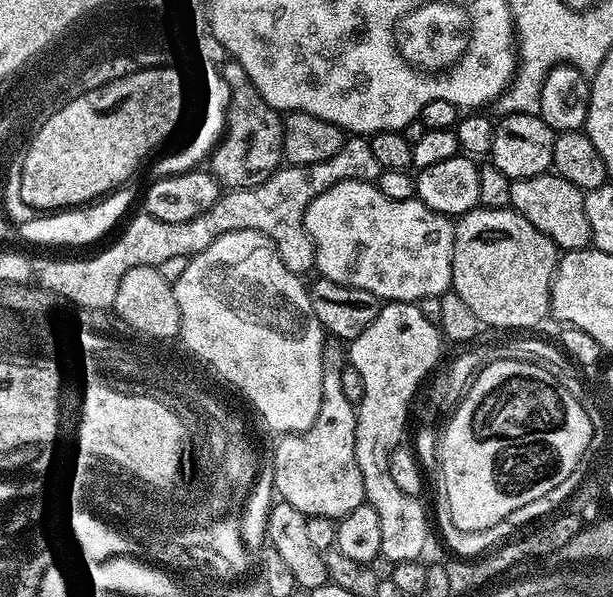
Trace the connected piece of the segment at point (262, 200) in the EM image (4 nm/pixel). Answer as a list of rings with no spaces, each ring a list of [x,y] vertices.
[[[355,134],[344,139],[341,150],[325,162],[293,164],[280,167],[263,184],[256,188],[236,188],[220,195],[209,210],[197,214],[189,222],[161,222],[146,214],[135,216],[131,225],[119,236],[116,244],[108,246],[104,252],[91,256],[88,260],[39,260],[35,264],[34,283],[54,294],[60,301],[68,300],[76,304],[76,309],[110,309],[117,298],[117,286],[121,278],[133,266],[156,267],[169,258],[193,257],[201,254],[221,234],[233,230],[257,230],[275,242],[281,262],[290,272],[304,274],[315,268],[314,251],[299,252],[308,247],[307,231],[303,229],[303,216],[307,207],[325,190],[329,190],[342,180],[378,181],[383,173],[381,162],[373,154],[370,139]]]

